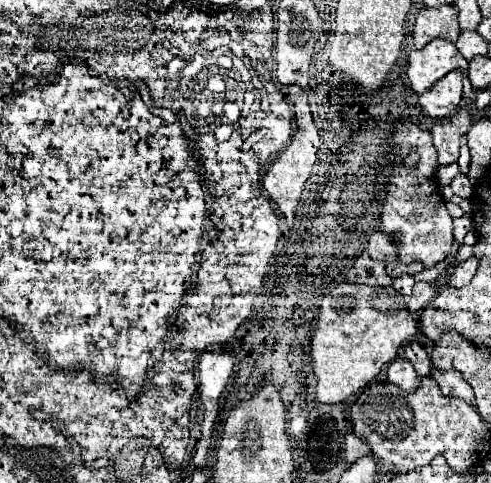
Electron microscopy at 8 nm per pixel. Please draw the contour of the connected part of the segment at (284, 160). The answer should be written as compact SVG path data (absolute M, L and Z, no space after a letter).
M290 93L290 99L294 103L294 111L296 111L296 135L292 137L292 143L288 149L284 149L280 153L280 157L270 165L268 173L262 179L264 189L270 193L272 201L276 203L276 207L282 211L282 215L286 217L288 225L294 225L294 213L298 211L298 199L302 199L302 191L306 187L306 179L310 177L310 171L314 171L314 163L318 161L318 145L320 145L320 137L318 137L318 123L314 119L310 119L310 107L306 107L306 93Z

